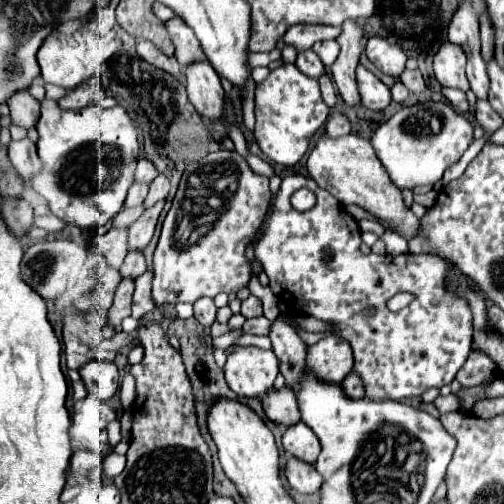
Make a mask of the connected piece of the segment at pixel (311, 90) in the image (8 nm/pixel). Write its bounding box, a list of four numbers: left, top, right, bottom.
[255,63,329,167]

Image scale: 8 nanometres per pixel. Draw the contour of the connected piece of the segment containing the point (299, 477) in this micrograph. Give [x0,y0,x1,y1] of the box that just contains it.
[285,459,323,495]

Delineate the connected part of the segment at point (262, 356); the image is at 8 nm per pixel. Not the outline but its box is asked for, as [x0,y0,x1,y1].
[225,347,277,397]

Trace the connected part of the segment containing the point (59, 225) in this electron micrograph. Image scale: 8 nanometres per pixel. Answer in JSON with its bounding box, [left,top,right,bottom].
[35,215,67,231]

